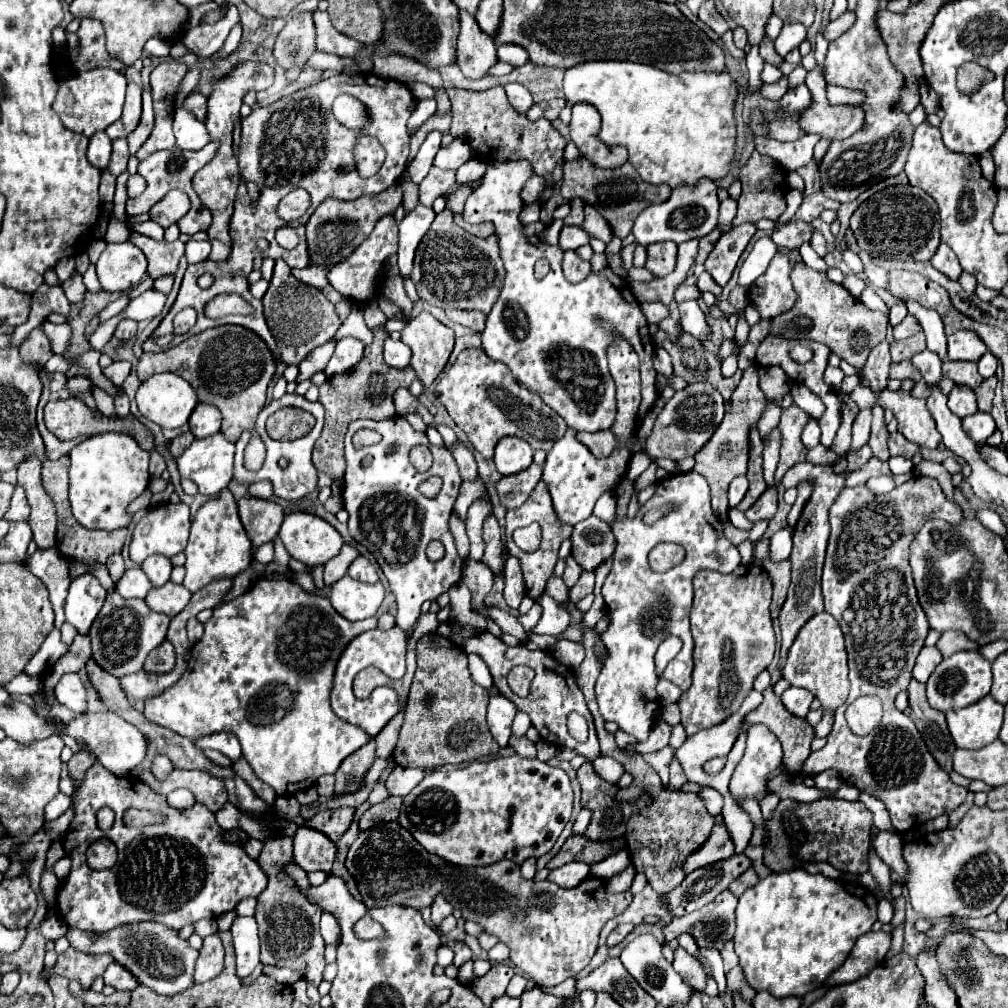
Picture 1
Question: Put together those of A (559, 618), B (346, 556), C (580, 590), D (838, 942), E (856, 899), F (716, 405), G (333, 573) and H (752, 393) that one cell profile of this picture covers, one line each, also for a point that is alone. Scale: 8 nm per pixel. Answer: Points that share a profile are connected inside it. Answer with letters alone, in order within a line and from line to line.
A
B G
C
D E
F
H

